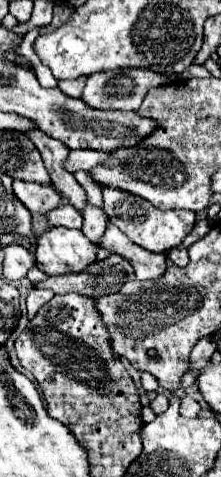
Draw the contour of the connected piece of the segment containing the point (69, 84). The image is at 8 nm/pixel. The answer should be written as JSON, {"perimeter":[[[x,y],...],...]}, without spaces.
{"perimeter":[[[75,78],[75,80],[59,80],[59,88],[71,96],[71,98],[81,98],[83,86],[85,86],[87,78]]]}

